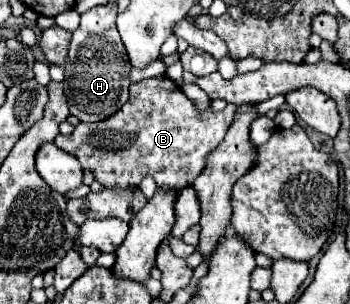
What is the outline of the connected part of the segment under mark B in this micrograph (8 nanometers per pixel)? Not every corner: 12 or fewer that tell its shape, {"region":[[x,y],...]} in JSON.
{"region":[[167,76],[55,144],[105,188],[181,190],[235,106],[199,112]]}

